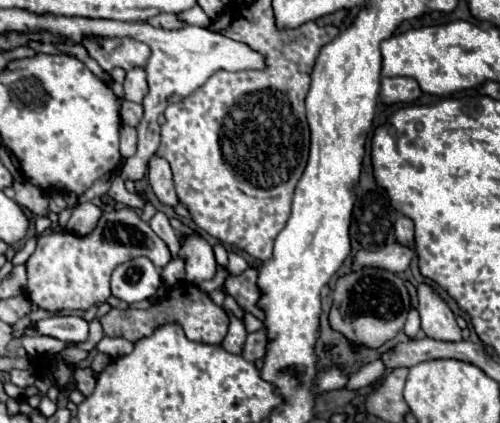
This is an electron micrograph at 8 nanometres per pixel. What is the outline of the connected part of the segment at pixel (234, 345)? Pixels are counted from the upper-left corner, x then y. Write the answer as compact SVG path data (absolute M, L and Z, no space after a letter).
M232 313L230 315L230 329L228 329L228 335L224 337L222 341L222 347L228 351L228 353L234 353L234 355L242 355L242 347L244 347L244 341L246 341L246 327L242 321L238 321Z

